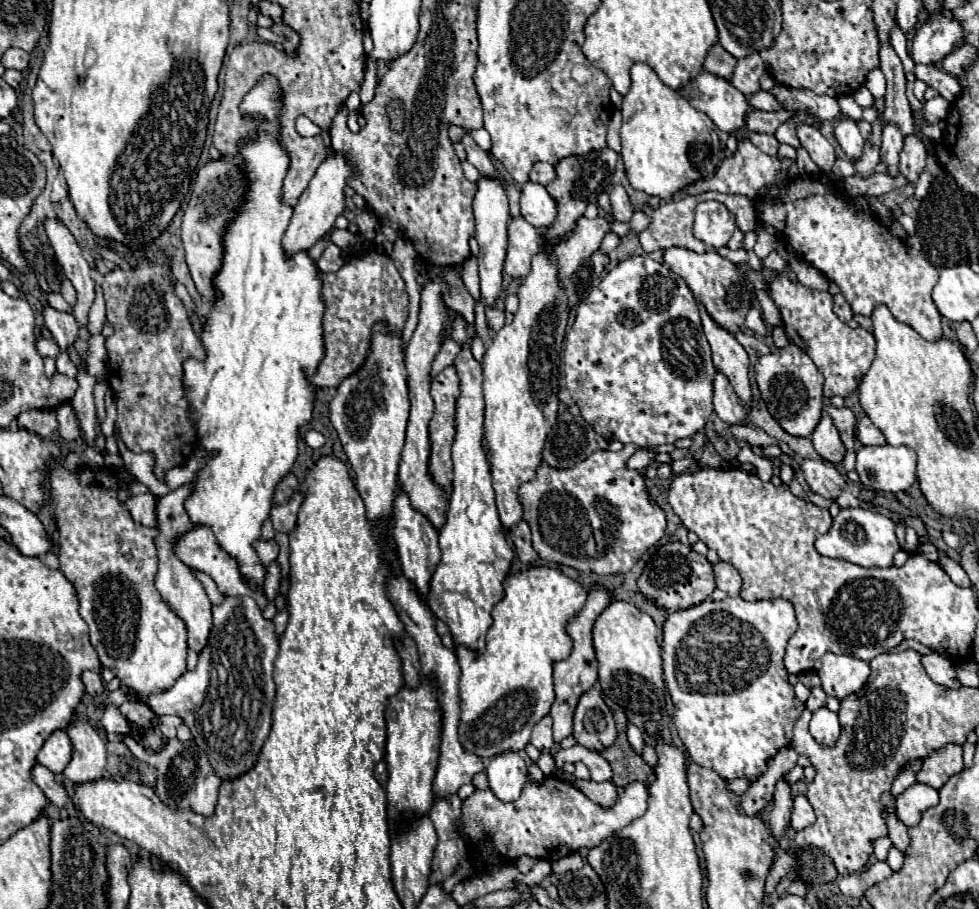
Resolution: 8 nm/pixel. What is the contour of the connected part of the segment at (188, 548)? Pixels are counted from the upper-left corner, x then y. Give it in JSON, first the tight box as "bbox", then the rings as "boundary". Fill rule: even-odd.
{"bbox":[172,528,268,608],"boundary":[[[194,528],[182,536],[178,536],[172,544],[172,552],[188,566],[196,568],[196,570],[202,570],[206,572],[208,576],[212,576],[212,580],[216,582],[218,590],[228,594],[228,596],[256,596],[256,602],[266,608],[268,600],[262,592],[252,592],[246,584],[244,584],[244,578],[240,576],[240,570],[236,568],[236,562],[226,554],[226,552],[220,552],[220,546],[216,544],[216,538],[212,536],[212,532],[208,532],[208,528]]]}

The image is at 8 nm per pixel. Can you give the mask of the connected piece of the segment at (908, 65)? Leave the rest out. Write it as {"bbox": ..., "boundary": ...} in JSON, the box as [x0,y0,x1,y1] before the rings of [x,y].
{"bbox":[890,24,914,74],"boundary":[[[896,24],[896,26],[892,28],[892,32],[890,32],[890,42],[892,42],[896,54],[900,56],[902,64],[904,64],[904,70],[910,74],[910,72],[914,70],[914,60],[910,58],[908,50],[906,50],[906,36],[904,36],[904,32],[902,32],[902,28],[900,28],[898,24]]]}

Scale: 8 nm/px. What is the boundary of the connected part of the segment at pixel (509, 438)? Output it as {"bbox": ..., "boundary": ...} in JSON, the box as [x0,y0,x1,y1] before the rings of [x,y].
{"bbox":[482,252,568,528],"boundary":[[[538,252],[532,260],[530,274],[518,288],[520,308],[514,314],[512,324],[506,324],[496,332],[482,358],[484,366],[484,398],[486,398],[486,440],[490,448],[490,474],[496,490],[496,506],[504,528],[514,528],[522,520],[522,504],[518,500],[518,488],[536,476],[536,468],[542,464],[542,448],[546,436],[556,424],[558,414],[558,360],[564,342],[564,330],[568,320],[568,298],[564,284],[556,280],[556,268],[548,264],[548,256]]]}

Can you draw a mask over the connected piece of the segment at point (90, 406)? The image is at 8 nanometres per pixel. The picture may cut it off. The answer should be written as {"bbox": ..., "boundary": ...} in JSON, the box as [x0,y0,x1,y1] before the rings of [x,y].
{"bbox":[70,362,98,446],"boundary":[[[80,362],[76,368],[78,368],[78,374],[76,374],[78,390],[76,390],[76,396],[70,400],[70,404],[72,404],[72,408],[78,416],[86,444],[94,446],[94,440],[96,440],[96,434],[98,434],[98,420],[96,420],[96,406],[94,406],[92,388],[96,384],[96,378],[86,372],[84,362]]]}

